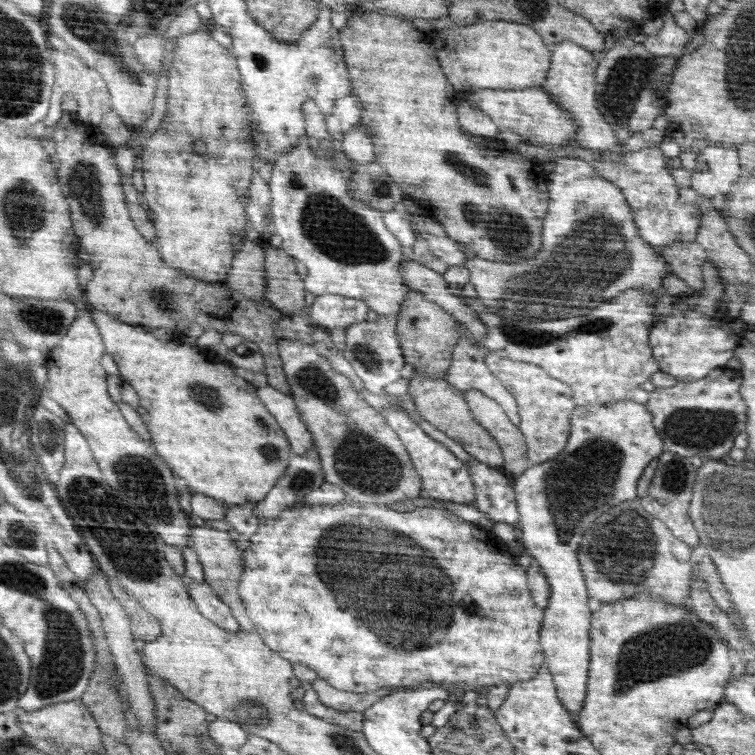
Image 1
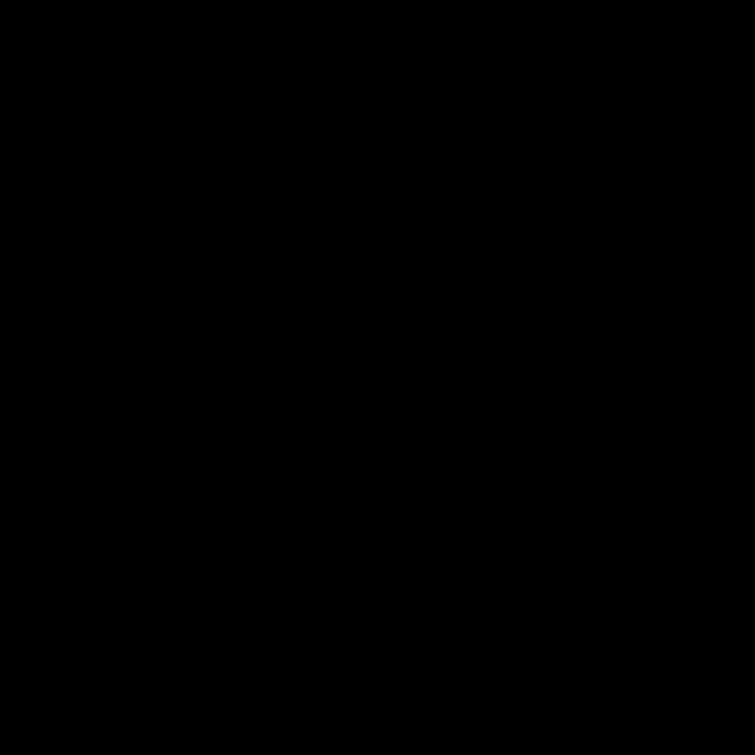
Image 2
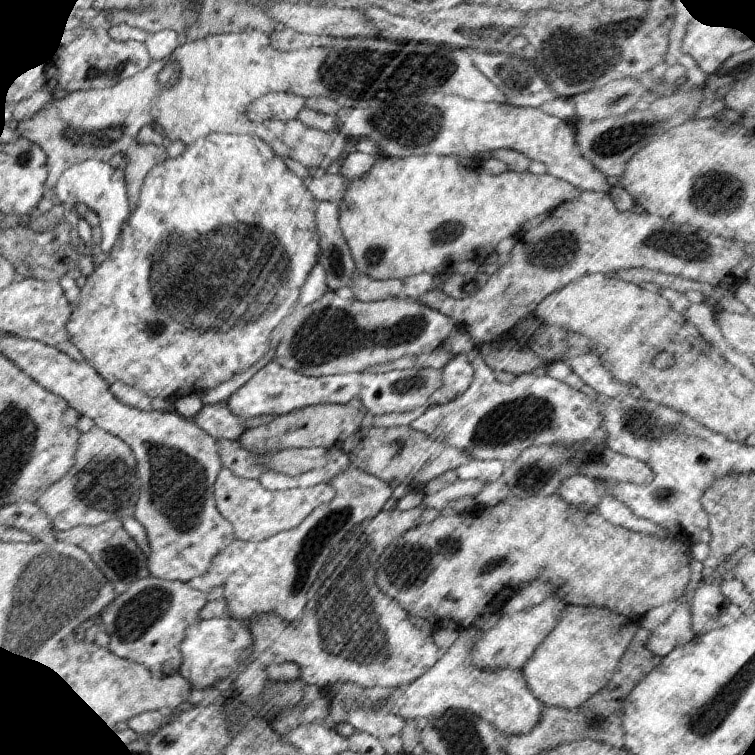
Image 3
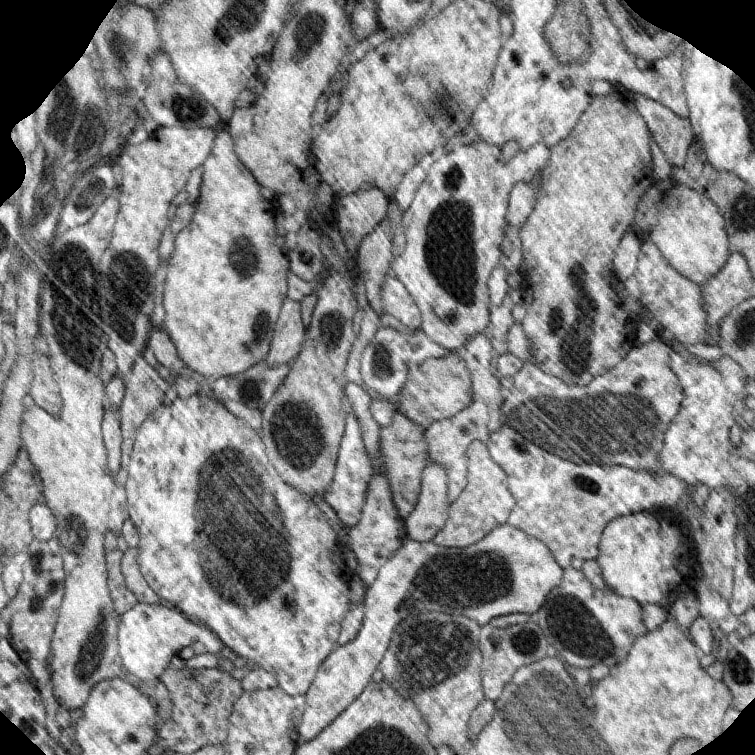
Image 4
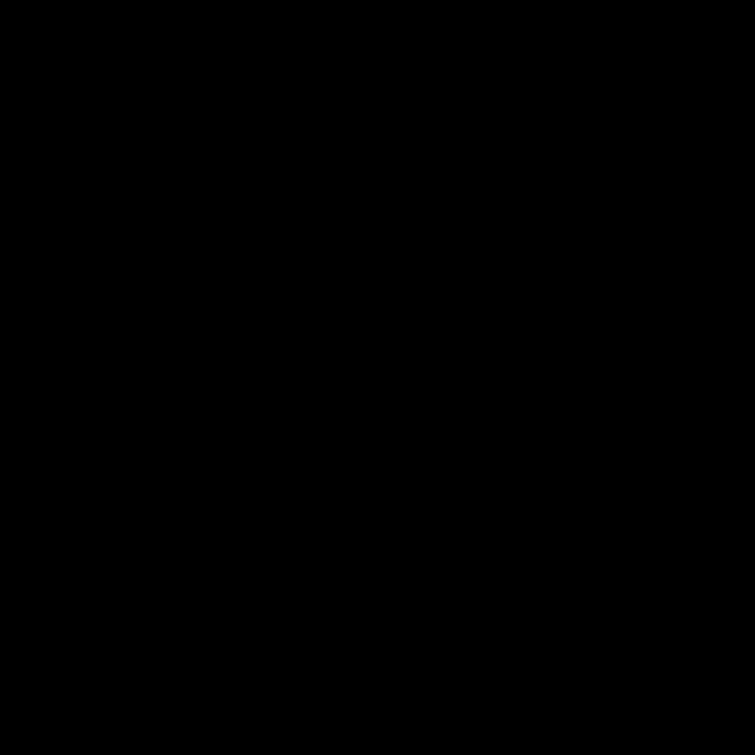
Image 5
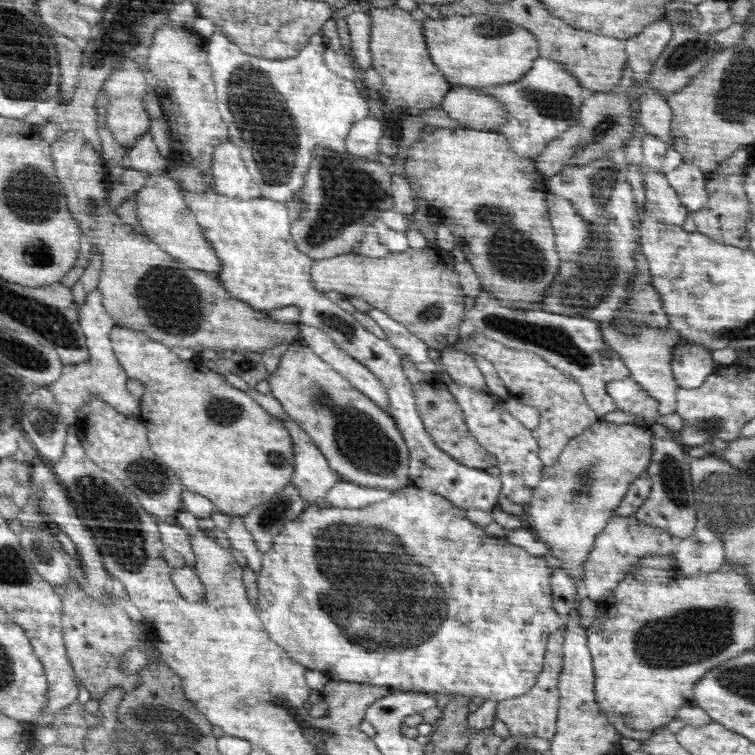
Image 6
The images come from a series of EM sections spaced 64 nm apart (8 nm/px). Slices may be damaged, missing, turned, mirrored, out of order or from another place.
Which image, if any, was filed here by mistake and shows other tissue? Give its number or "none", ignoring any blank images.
none

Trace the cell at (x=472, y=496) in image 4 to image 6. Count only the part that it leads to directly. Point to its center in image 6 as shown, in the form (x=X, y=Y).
(x=564, y=414)

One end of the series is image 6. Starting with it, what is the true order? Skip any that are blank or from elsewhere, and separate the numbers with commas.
6, 3, 1, 4

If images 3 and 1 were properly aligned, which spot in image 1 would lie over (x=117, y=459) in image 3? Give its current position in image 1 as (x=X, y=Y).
(x=600, y=552)

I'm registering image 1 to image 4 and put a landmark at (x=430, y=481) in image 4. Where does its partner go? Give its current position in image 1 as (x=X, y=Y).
(x=488, y=419)

